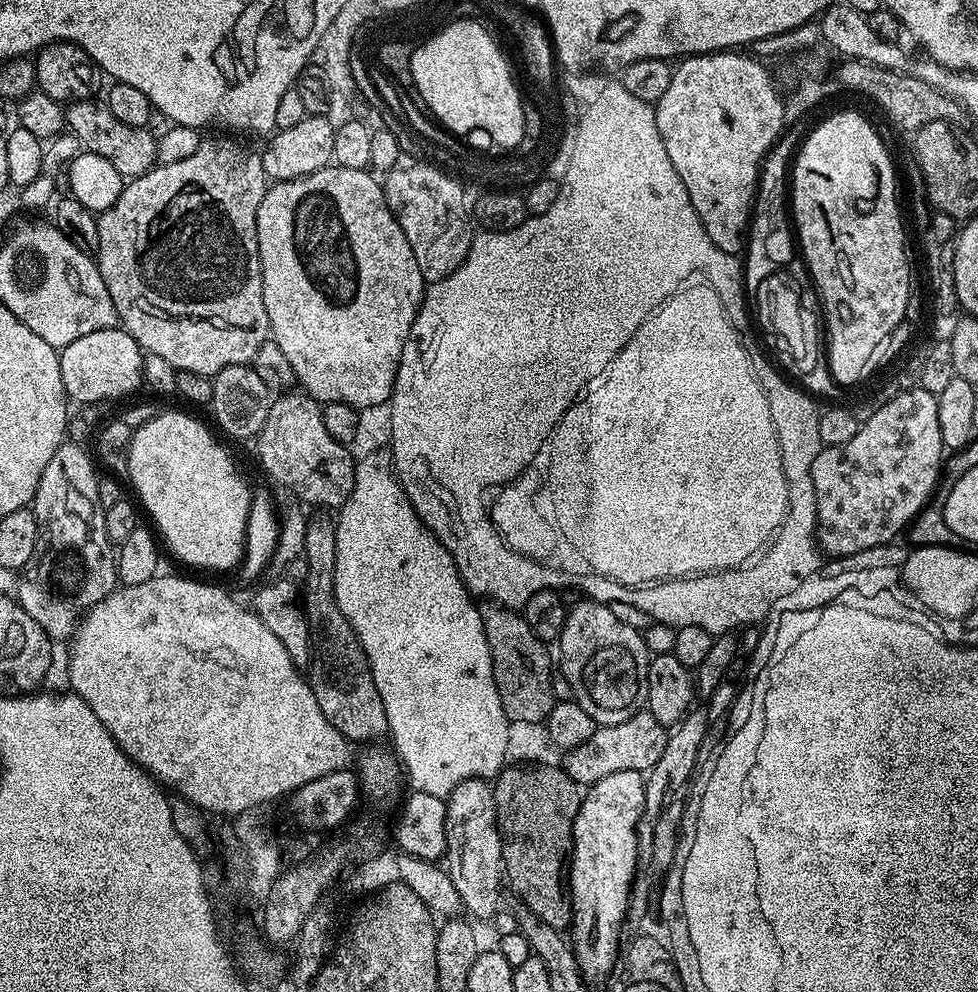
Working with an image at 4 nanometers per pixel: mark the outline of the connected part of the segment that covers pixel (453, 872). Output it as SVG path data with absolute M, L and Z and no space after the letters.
M482 778L467 779L447 797L446 844L444 868L454 888L458 890L461 905L466 912L478 918L491 919L500 908L500 882L503 883L503 860L501 858L501 836L497 828L497 810L491 785Z

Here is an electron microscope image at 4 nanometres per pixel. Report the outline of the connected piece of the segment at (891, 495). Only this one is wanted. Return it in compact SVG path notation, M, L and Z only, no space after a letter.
M922 387L910 389L908 392L900 392L894 399L878 410L869 421L861 423L860 429L850 442L845 445L830 445L821 447L818 458L814 458L812 467L812 481L816 491L816 538L825 553L832 556L856 556L859 552L868 552L871 548L880 548L888 544L896 535L903 533L911 525L924 505L927 504L929 496L936 491L936 485L940 482L942 465L946 459L946 449L942 442L942 430L938 427L938 402L937 395L928 393Z

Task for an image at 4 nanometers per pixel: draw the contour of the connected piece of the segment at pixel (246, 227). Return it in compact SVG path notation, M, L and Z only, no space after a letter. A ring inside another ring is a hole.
M204 138L201 139L200 145L190 158L169 164L157 163L156 167L146 174L131 177L125 183L122 194L118 194L118 202L114 202L110 210L97 215L98 250L94 259L100 265L102 282L106 282L106 290L110 290L110 298L116 307L117 321L124 331L129 332L139 342L145 353L166 358L177 372L193 372L209 378L226 366L251 365L254 354L258 354L258 350L270 336L266 302L262 302L262 266L258 254L258 226L256 225L258 206L262 206L265 191L264 158L259 151L251 152L250 149L243 148L232 140ZM152 308L157 308L168 316L155 316Z

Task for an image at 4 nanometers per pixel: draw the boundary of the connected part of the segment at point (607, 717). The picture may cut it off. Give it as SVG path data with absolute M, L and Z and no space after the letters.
M580 598L576 605L567 609L564 628L558 637L560 644L559 671L570 682L572 699L596 725L617 724L626 722L634 714L638 714L648 702L648 661L650 651L648 644L643 640L642 632L626 626L621 619L611 613L609 605L591 598Z

